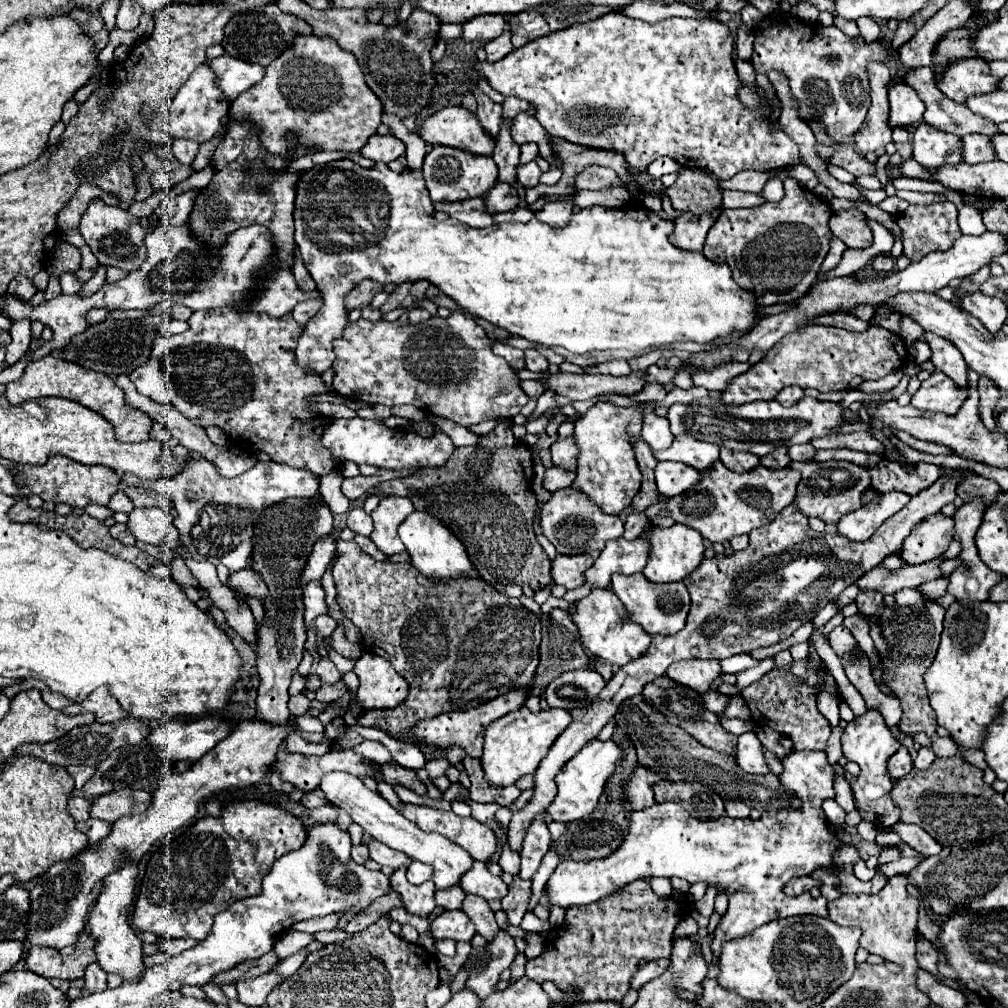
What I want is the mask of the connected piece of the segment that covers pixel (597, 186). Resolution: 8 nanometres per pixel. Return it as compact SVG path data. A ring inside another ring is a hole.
M588 166L584 168L584 172L576 176L576 188L582 188L582 190L604 190L610 186L624 186L612 168Z

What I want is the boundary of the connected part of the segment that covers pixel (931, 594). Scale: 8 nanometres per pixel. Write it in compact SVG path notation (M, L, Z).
M938 578L938 580L934 580L934 582L926 582L926 584L920 586L920 590L922 590L928 598L932 598L932 600L936 600L938 596L942 596L942 594L946 592L946 588L948 588L948 578Z

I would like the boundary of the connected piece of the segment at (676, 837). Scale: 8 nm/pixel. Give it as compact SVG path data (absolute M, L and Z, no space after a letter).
M794 750L788 758L782 760L784 772L782 772L782 784L796 792L796 796L802 798L802 808L800 810L782 810L782 812L764 812L760 820L730 820L728 816L720 820L696 820L690 818L688 812L676 804L676 802L664 802L664 804L652 804L650 808L644 808L640 812L630 814L630 832L624 838L624 844L612 856L600 858L600 860L588 860L588 862L572 862L572 860L562 860L554 874L550 876L546 888L550 894L550 902L570 908L570 906L586 906L594 904L606 896L612 896L620 892L626 884L638 878L652 878L652 876L664 876L664 878L684 878L688 882L706 882L706 884L718 884L720 892L724 892L730 900L728 912L720 920L716 928L716 936L712 942L712 950L718 956L720 948L724 942L742 938L754 928L780 920L780 918L790 918L790 916L800 916L800 914L816 914L828 918L828 900L826 898L812 898L810 894L802 896L786 896L782 892L784 884L794 878L794 876L808 876L818 868L826 868L840 876L840 890L842 892L854 892L854 894L876 894L884 888L886 878L882 874L876 874L870 882L862 882L854 876L852 868L854 862L860 858L854 846L846 846L836 840L828 824L824 822L824 812L822 812L822 802L826 798L834 798L834 770L826 760L824 752L816 750Z

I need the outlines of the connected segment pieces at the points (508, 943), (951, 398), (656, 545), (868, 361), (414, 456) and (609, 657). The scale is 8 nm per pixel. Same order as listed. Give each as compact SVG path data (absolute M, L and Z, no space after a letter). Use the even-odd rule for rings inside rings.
M502 930L496 934L496 940L490 940L484 948L472 948L468 960L464 962L464 970L468 972L468 990L476 992L480 1000L488 998L494 992L502 970L512 964L516 954L518 950L514 938Z
M934 372L912 396L912 406L920 410L954 414L964 404L966 396L968 392L960 388L952 378L944 376L942 372Z
M674 524L670 528L654 528L650 534L650 542L652 542L652 550L650 550L650 558L646 568L642 570L644 576L650 582L680 582L684 580L690 572L694 572L694 568L698 568L704 560L704 542L700 532L682 526L682 524Z
M808 324L808 328L800 328L800 332L794 332L792 336L784 336L784 340L780 340L772 352L766 352L758 364L746 374L736 376L722 392L722 400L726 404L774 400L784 386L792 384L800 388L816 388L818 392L838 392L846 390L854 376L878 380L902 368L906 360L908 352L904 340L882 326L870 326L864 332L848 332L834 326Z
M332 420L332 424L322 434L322 444L332 450L334 462L342 464L352 460L356 464L372 464L378 468L398 470L398 468L428 468L428 466L444 466L448 456L454 452L452 440L436 430L432 438L422 438L404 428L388 428L384 422L376 420Z
M594 588L586 598L576 600L574 608L576 608L576 612L570 614L570 618L578 626L582 644L592 656L602 658L616 666L624 666L648 650L652 636L646 634L644 628L632 624L632 620L620 620L620 612L624 612L624 604L620 604L620 600L616 600L614 592Z

